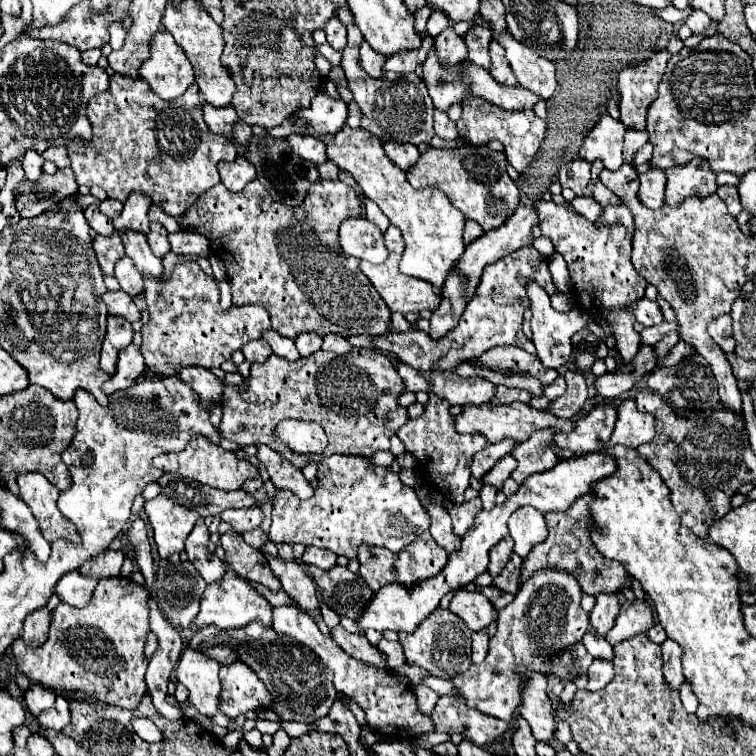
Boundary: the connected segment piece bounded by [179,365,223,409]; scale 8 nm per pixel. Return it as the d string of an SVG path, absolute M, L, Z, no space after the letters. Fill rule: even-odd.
M187 365L181 367L179 377L187 381L193 391L201 397L201 407L207 409L209 401L221 401L223 397L223 381L219 381L209 369L199 365Z

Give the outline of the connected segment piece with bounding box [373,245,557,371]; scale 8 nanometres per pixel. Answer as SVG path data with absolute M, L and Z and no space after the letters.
M533 245L521 247L521 249L513 251L511 255L503 257L501 261L487 265L483 269L483 277L475 291L475 297L469 301L467 309L463 311L459 325L455 329L451 329L445 337L433 339L429 333L419 331L419 329L411 329L407 333L393 331L383 337L377 337L373 347L395 353L403 363L411 365L417 371L433 371L433 369L453 371L461 361L469 361L495 345L515 345L515 347L521 347L536 355L532 341L521 331L523 313L531 303L527 297L529 281L539 283L549 295L557 293L557 287L549 273L549 259L543 257Z

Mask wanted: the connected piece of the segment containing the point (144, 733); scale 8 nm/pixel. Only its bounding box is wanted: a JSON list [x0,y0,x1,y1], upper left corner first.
[133,717,163,743]

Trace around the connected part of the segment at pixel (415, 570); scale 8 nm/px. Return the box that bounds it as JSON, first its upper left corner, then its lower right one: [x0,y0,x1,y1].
[359,530,449,589]

